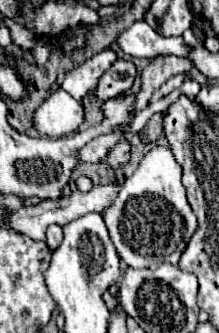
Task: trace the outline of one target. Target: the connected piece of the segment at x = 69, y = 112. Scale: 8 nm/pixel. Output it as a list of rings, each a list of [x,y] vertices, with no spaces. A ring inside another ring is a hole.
[[[58,88],[40,102],[32,120],[40,134],[60,138],[78,130],[84,120],[84,106],[68,92]]]

